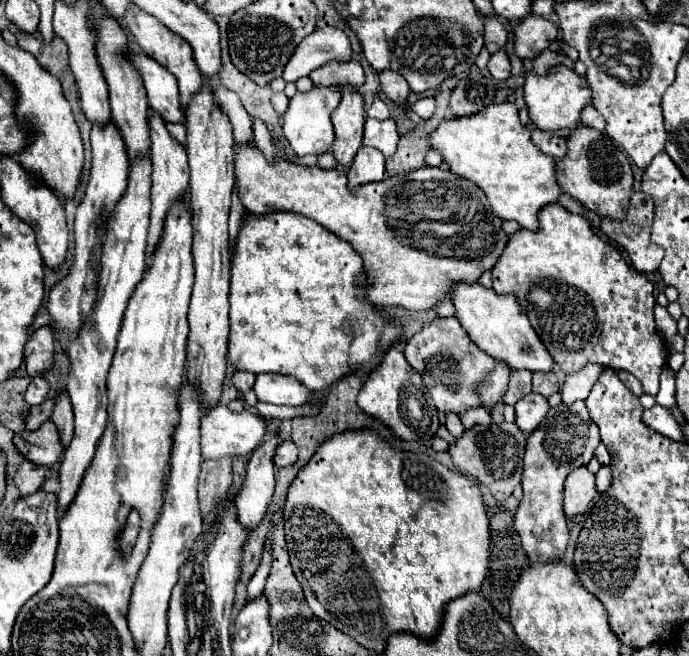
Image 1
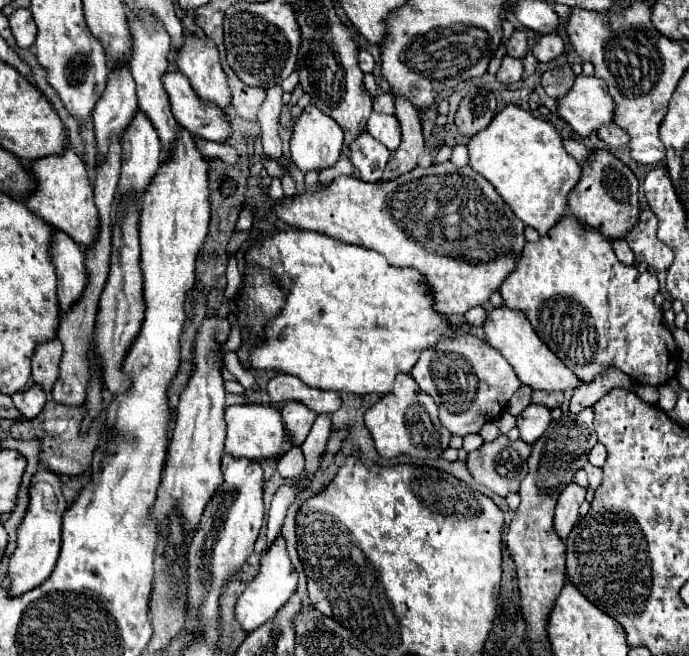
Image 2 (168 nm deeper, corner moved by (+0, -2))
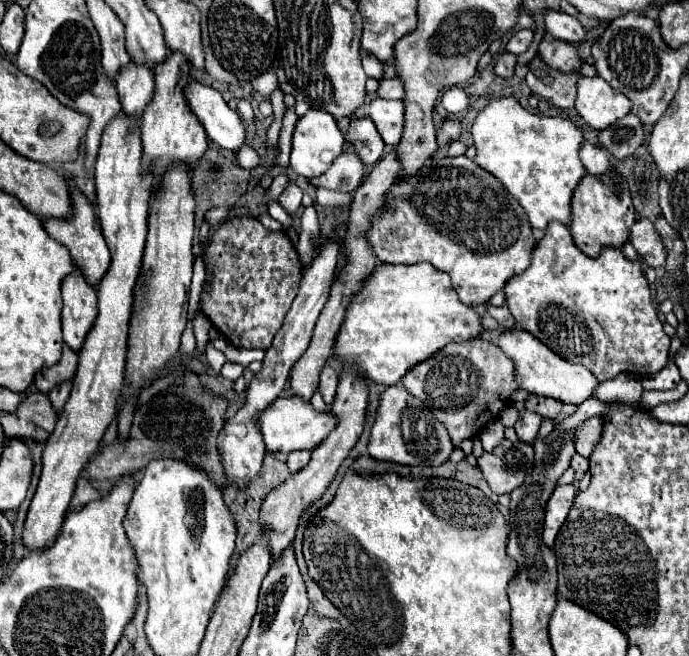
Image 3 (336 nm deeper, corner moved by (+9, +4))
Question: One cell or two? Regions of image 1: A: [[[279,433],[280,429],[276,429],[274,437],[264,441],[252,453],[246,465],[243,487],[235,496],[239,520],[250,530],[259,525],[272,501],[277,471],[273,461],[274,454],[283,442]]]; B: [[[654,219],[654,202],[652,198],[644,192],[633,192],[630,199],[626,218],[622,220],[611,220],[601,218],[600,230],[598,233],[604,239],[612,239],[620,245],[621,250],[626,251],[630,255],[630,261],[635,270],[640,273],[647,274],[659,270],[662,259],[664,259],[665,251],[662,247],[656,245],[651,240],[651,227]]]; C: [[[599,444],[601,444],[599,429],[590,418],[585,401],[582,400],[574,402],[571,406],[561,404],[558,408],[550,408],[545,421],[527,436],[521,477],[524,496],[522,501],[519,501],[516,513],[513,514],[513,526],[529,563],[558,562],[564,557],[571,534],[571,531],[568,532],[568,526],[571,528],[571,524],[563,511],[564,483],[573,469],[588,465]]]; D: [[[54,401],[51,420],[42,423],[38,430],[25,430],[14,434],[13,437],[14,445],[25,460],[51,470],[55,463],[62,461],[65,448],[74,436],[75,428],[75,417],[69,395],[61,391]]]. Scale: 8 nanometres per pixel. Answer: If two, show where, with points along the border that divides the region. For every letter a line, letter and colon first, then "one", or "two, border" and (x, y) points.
A: one
B: one
C: one
D: two, border (51, 419), (58, 430), (60, 442), (64, 448)

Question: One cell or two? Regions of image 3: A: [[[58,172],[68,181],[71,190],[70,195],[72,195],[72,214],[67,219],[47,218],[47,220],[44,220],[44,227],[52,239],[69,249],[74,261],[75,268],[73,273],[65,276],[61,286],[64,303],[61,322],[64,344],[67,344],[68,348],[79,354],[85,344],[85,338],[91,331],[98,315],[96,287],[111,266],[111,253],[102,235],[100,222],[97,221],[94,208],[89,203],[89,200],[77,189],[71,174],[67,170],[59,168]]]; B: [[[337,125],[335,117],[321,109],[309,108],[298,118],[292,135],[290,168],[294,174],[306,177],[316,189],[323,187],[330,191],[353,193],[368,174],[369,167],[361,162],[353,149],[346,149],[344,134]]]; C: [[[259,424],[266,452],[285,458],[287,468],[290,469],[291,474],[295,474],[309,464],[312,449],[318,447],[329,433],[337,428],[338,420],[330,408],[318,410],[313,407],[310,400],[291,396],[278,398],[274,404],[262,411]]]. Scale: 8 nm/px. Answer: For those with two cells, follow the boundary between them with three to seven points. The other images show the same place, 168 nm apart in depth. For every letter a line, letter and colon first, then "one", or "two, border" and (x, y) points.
A: two, border (75, 267), (84, 279), (95, 288)
B: two, border (345, 148), (324, 172), (317, 177), (307, 178)
C: two, border (311, 451), (308, 449), (293, 450), (283, 457)

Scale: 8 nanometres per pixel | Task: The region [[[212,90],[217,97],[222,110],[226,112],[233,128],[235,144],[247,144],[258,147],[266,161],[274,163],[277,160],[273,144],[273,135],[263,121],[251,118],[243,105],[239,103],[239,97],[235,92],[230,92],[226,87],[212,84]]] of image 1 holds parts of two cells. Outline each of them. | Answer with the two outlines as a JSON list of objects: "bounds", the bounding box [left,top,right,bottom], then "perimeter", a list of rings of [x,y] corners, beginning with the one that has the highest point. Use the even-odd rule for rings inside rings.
[{"bounds":[212,84,255,146],"perimeter":[[[212,84],[212,90],[217,97],[222,110],[226,112],[233,128],[235,144],[247,144],[255,146],[255,133],[253,132],[252,118],[239,103],[239,97],[235,92],[230,92],[226,87]]]},{"bounds":[252,118,277,163],"perimeter":[[[252,118],[253,132],[255,133],[255,146],[260,149],[266,161],[274,163],[277,160],[276,151],[273,144],[273,135],[263,121]]]}]

